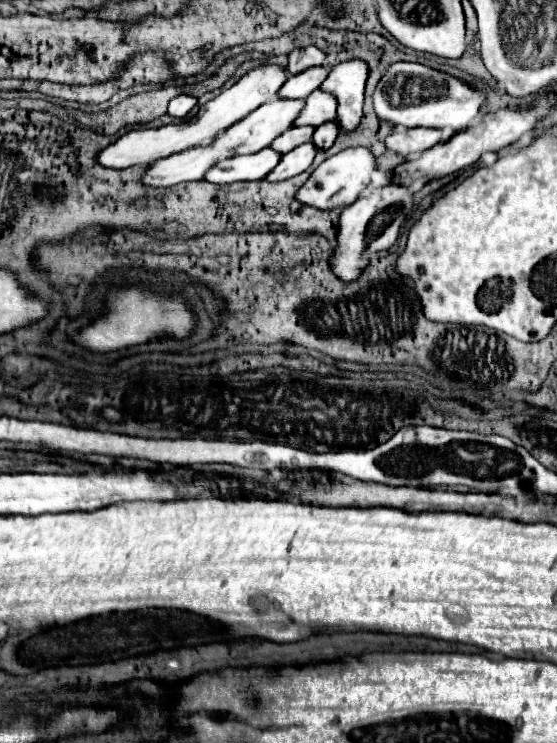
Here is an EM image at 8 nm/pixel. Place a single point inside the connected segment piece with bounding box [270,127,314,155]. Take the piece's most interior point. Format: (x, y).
(296, 136)

